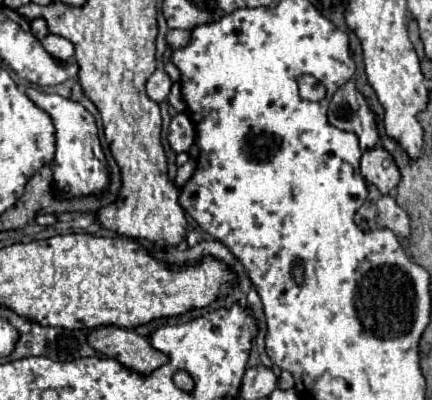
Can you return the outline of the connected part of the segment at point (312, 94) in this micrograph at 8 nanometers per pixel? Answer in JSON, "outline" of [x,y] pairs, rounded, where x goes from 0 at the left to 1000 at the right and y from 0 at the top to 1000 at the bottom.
{"outline":[[[699,188],[690,198],[690,218],[694,218],[694,238],[713,253],[745,253],[750,238],[755,238],[750,213],[722,188]]]}

